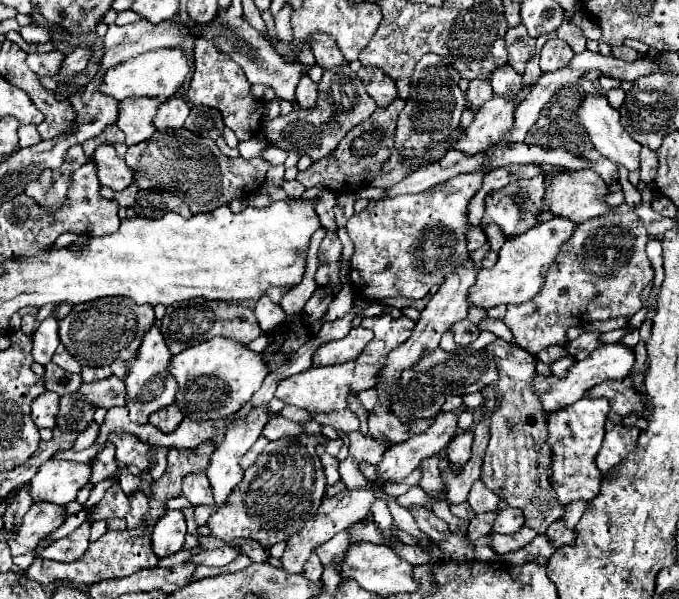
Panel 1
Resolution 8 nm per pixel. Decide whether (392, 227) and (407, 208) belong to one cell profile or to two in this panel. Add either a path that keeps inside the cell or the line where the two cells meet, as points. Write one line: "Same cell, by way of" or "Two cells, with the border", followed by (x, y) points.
Same cell, by way of (389, 208)

